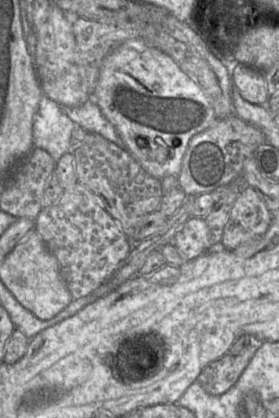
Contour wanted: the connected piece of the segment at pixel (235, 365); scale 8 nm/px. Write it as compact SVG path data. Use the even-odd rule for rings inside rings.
M248 346L239 355L223 355L205 367L197 381L208 394L222 395L236 384L257 349L257 346Z

